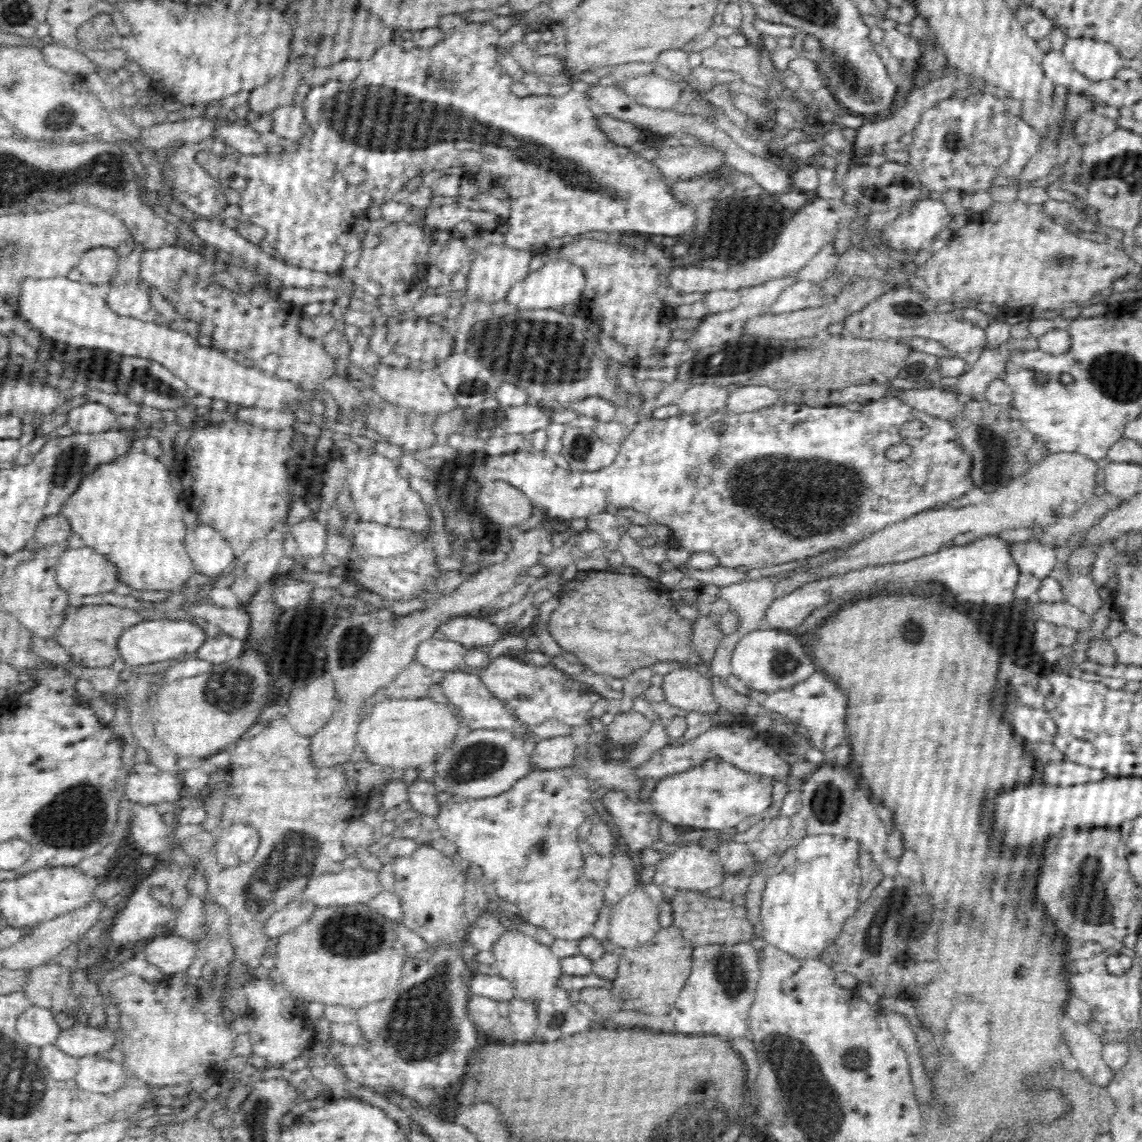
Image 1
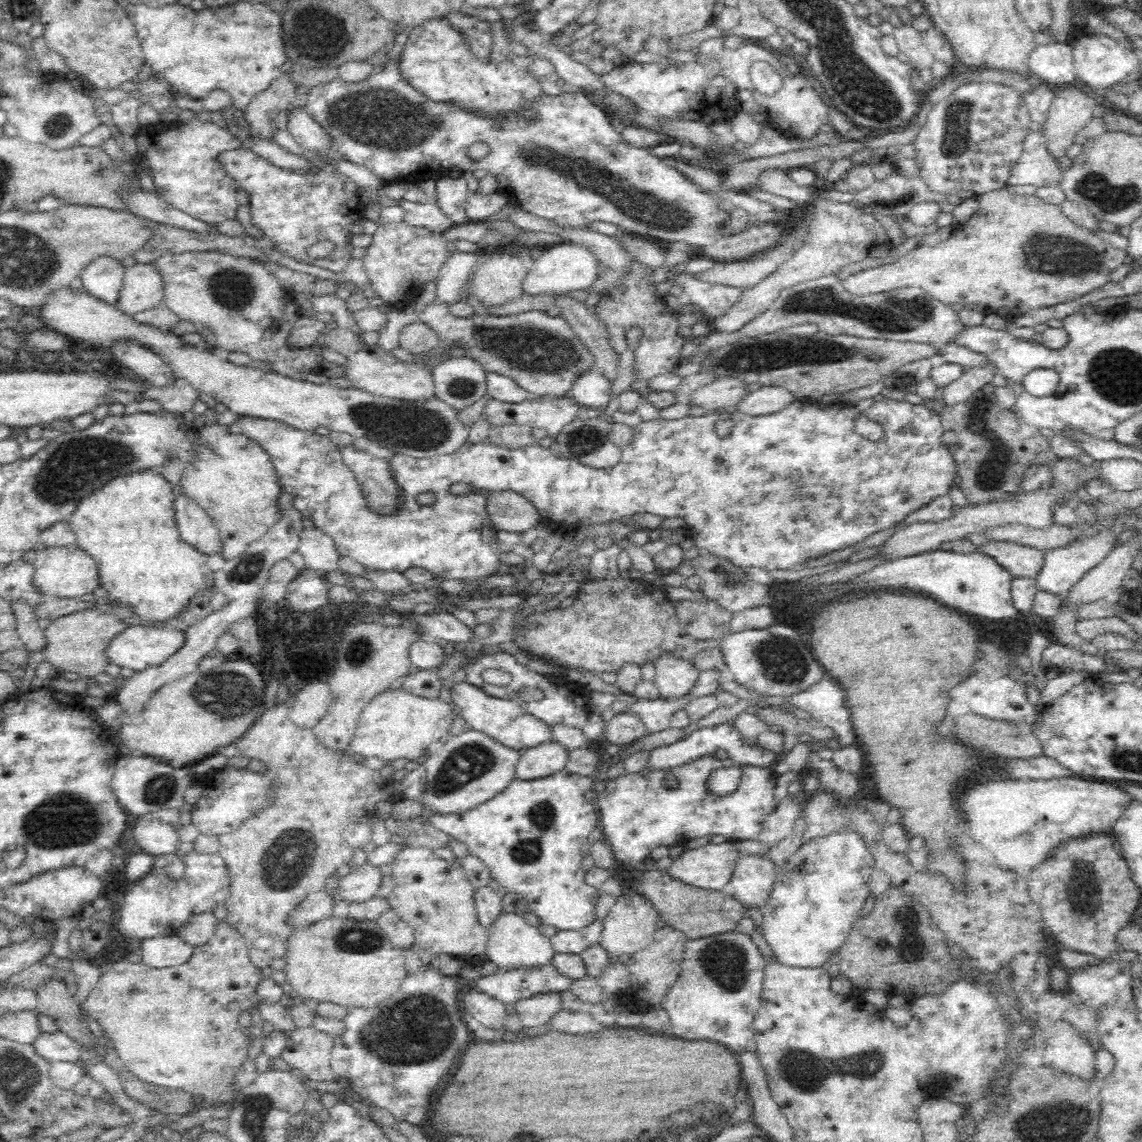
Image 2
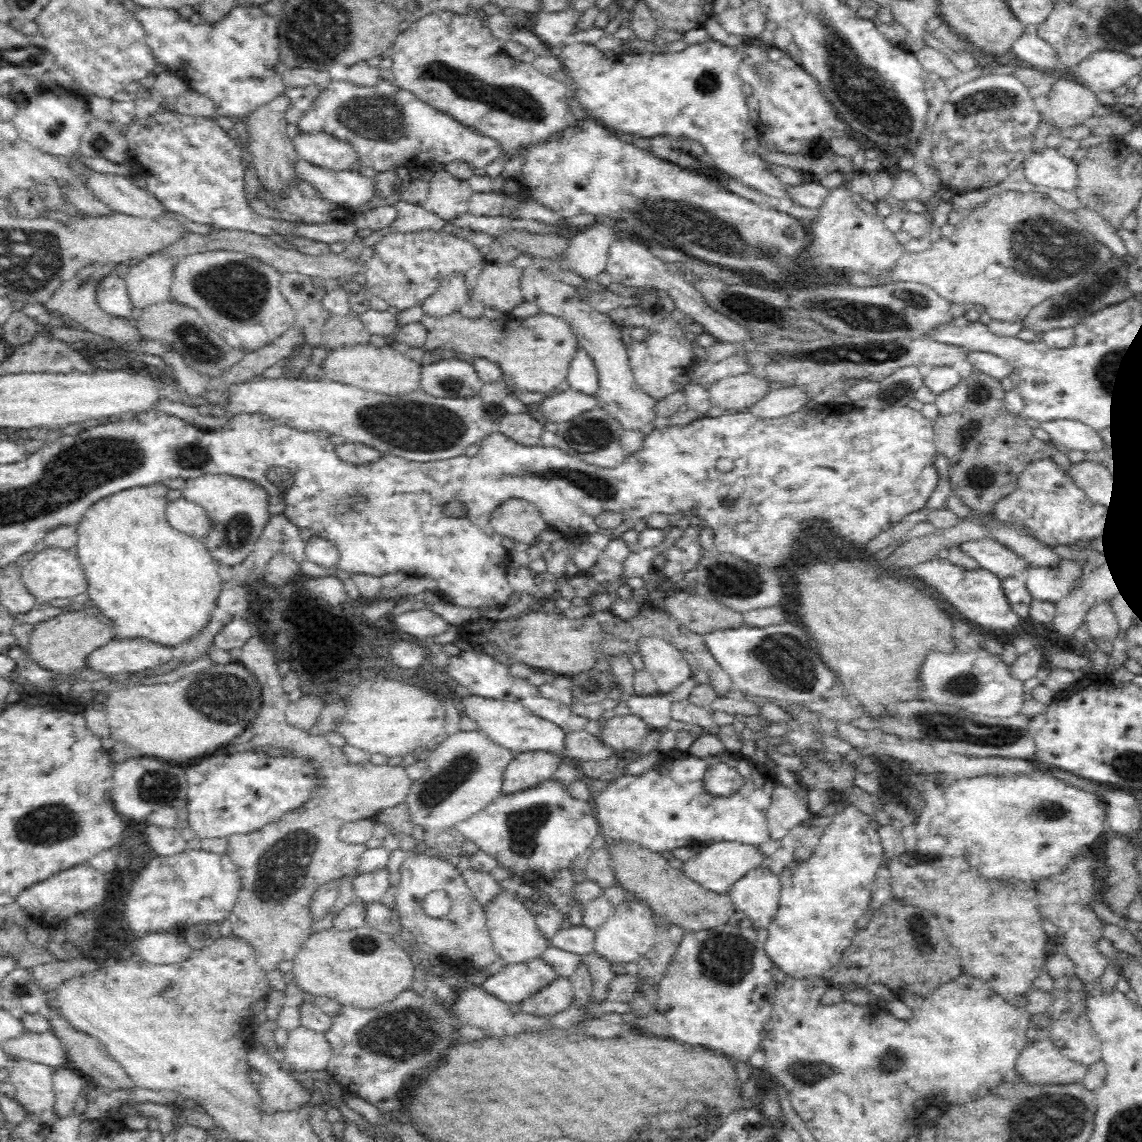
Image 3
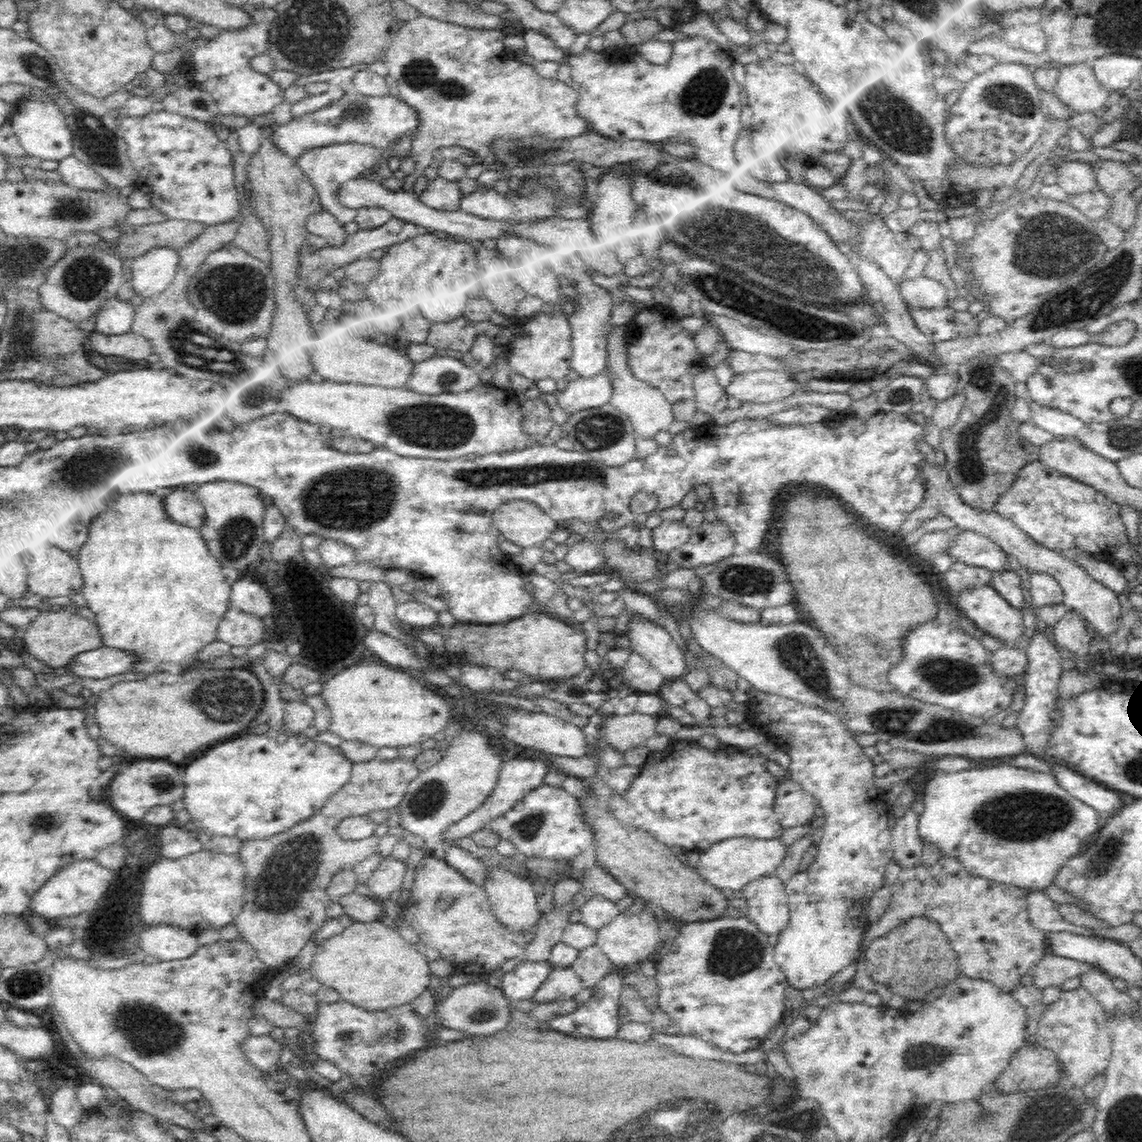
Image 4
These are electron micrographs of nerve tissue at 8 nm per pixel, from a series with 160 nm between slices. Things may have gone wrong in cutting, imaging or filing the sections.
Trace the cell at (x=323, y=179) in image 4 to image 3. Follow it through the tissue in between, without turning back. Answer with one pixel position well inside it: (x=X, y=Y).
(x=325, y=150)

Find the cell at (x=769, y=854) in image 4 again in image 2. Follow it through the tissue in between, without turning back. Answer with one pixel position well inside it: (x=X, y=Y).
(x=710, y=867)

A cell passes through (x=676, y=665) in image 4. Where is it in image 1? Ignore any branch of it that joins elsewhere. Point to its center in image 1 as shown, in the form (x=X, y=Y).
(x=687, y=689)

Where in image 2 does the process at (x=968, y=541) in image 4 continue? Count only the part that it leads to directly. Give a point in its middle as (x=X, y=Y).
(x=1020, y=561)

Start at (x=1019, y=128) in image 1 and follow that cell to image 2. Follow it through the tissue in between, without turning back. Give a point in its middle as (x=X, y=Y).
(x=1036, y=168)

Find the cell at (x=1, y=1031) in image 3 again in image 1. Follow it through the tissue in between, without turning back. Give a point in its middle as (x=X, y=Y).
(x=38, y=1026)

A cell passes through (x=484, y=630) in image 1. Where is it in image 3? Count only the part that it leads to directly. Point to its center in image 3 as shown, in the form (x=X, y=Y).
(x=424, y=624)

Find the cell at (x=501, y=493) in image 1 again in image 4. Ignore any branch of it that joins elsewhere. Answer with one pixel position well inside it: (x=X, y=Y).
(x=523, y=523)

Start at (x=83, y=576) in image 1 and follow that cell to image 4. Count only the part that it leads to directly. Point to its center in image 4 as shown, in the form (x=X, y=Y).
(x=51, y=574)

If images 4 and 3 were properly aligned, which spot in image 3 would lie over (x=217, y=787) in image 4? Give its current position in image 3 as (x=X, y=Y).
(x=212, y=789)

